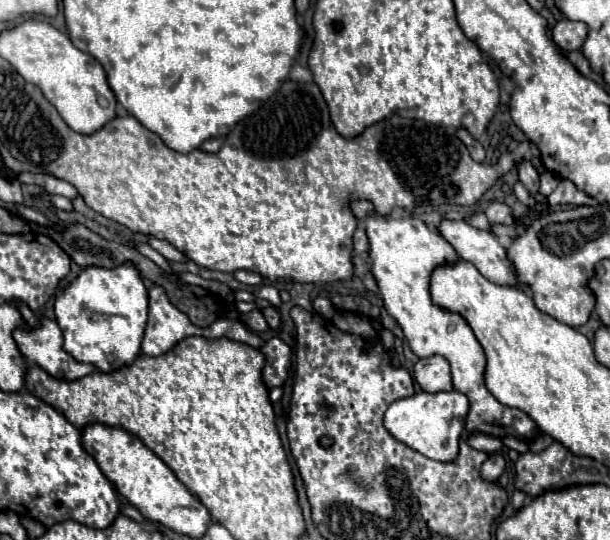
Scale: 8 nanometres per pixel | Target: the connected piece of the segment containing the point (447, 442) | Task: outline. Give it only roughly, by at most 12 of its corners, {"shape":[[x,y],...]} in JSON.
{"shape":[[415,393],[385,411],[387,431],[435,461],[455,461],[469,403]]}

